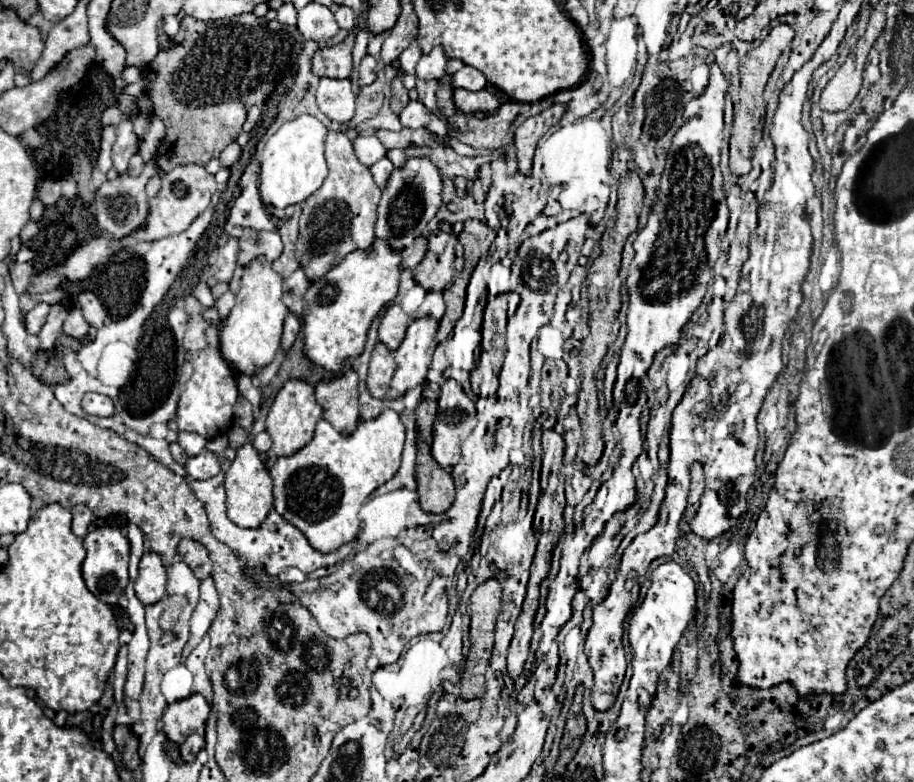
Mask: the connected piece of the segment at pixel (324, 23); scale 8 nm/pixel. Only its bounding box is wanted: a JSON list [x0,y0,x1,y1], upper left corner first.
[297,2,339,42]

